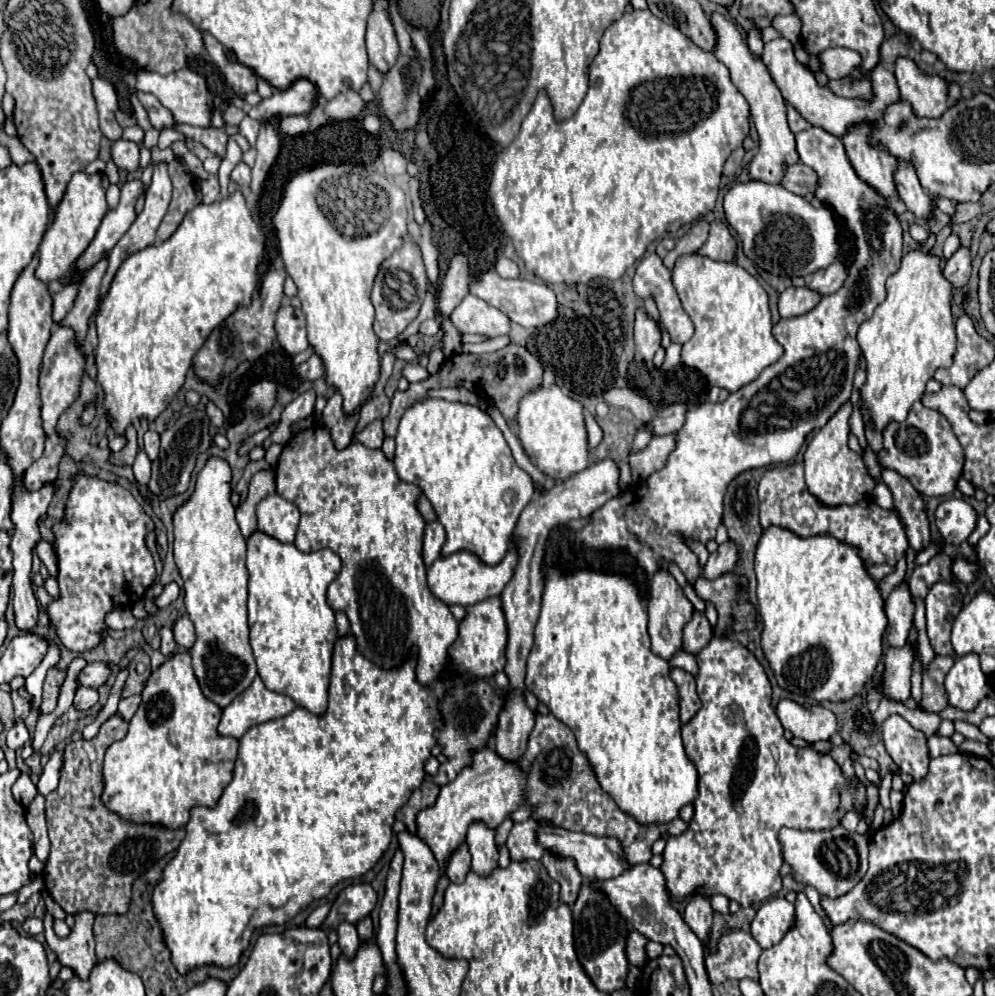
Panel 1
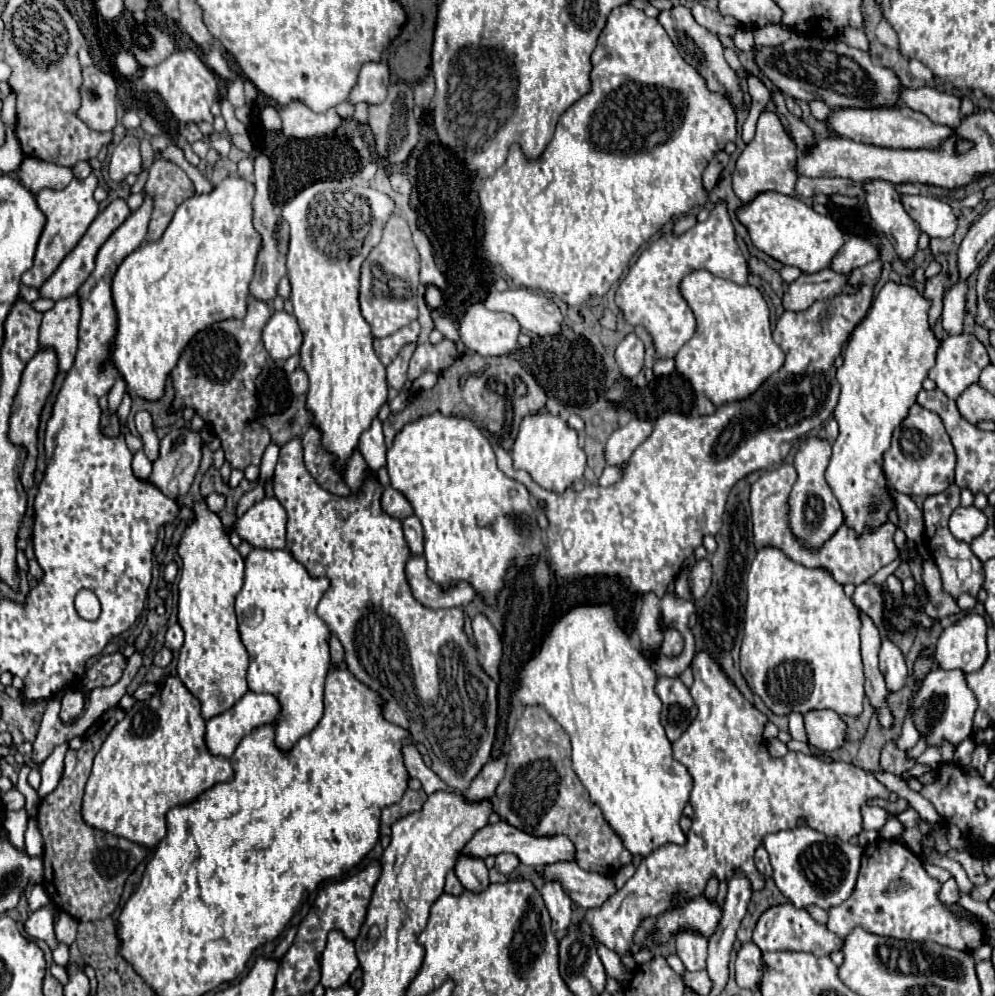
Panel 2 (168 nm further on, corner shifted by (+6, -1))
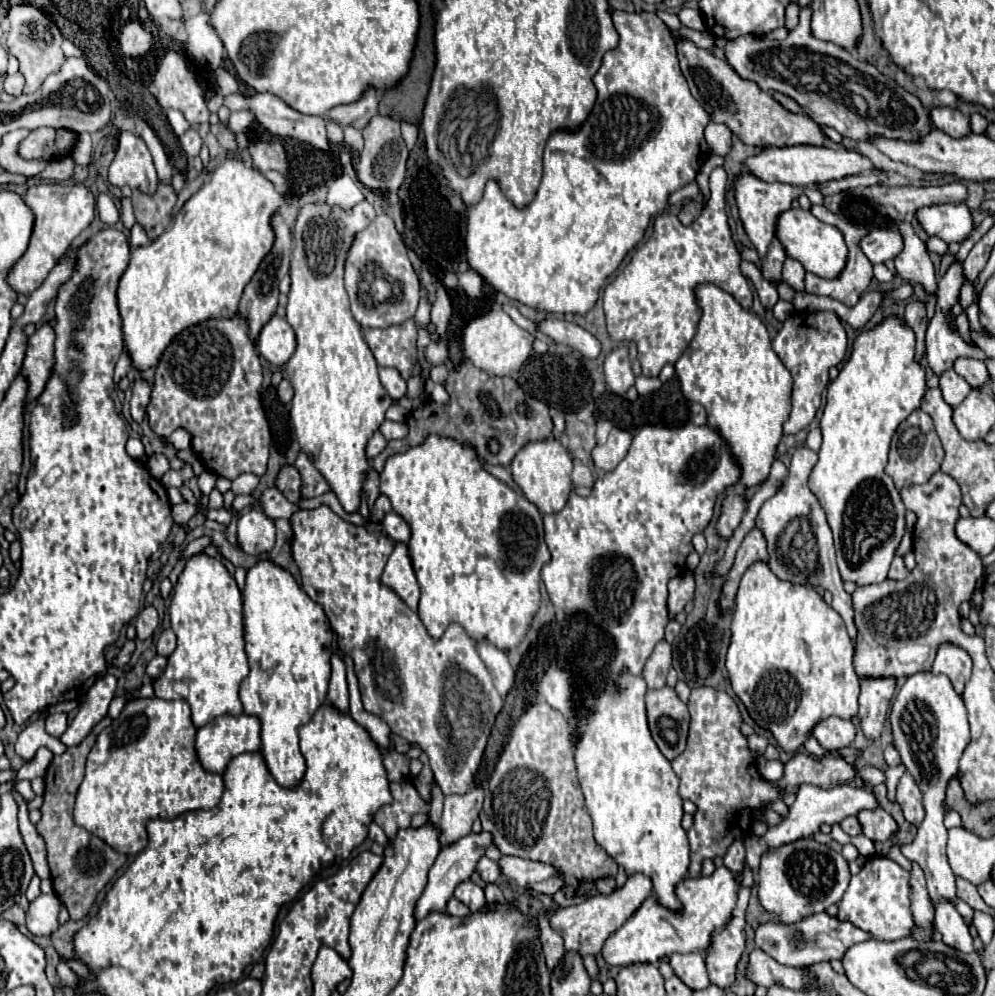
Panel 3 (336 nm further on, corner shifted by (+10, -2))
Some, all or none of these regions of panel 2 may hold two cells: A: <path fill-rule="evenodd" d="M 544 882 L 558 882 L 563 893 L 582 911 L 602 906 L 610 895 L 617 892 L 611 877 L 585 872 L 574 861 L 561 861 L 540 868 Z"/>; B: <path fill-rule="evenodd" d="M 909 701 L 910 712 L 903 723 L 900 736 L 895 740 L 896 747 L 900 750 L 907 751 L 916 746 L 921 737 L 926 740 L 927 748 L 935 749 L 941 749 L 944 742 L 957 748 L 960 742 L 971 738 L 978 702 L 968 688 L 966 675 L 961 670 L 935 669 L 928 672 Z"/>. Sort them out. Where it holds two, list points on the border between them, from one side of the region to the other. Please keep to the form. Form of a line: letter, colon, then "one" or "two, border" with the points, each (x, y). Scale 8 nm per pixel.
A: one
B: two, border (910, 712), (910, 721), (920, 737)

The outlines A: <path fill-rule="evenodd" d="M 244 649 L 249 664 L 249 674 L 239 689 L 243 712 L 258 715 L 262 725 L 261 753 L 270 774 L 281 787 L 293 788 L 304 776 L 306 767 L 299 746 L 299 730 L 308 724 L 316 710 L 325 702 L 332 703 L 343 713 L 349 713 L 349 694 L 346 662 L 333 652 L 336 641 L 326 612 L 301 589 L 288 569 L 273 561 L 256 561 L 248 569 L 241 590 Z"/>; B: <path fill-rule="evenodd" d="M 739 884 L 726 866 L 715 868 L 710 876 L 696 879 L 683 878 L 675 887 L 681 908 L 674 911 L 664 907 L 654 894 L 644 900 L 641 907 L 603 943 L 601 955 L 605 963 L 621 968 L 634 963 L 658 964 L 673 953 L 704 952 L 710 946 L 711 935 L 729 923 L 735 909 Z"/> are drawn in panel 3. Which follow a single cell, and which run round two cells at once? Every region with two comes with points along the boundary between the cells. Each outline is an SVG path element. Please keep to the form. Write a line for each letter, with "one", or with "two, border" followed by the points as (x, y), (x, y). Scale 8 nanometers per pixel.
A: two, border (333, 652), (329, 658), (330, 676), (326, 694), (327, 701)
B: one

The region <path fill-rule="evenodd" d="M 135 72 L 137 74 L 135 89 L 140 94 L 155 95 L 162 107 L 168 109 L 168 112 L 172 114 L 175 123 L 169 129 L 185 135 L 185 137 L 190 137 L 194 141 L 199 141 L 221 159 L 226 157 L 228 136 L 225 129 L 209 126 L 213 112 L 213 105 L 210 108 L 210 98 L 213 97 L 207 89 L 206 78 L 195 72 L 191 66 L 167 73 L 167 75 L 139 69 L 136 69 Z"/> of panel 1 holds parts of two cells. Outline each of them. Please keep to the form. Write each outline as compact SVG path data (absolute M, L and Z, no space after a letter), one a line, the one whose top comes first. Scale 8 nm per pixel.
M191 66L167 75L139 69L135 72L137 74L135 89L140 94L155 95L162 107L172 114L175 122L205 128L209 126L213 112L213 105L210 108L210 98L213 97L207 89L206 78L195 72Z
M175 122L169 129L185 135L185 137L190 137L194 141L199 141L221 159L226 157L228 136L224 128L211 128L210 126L205 128Z

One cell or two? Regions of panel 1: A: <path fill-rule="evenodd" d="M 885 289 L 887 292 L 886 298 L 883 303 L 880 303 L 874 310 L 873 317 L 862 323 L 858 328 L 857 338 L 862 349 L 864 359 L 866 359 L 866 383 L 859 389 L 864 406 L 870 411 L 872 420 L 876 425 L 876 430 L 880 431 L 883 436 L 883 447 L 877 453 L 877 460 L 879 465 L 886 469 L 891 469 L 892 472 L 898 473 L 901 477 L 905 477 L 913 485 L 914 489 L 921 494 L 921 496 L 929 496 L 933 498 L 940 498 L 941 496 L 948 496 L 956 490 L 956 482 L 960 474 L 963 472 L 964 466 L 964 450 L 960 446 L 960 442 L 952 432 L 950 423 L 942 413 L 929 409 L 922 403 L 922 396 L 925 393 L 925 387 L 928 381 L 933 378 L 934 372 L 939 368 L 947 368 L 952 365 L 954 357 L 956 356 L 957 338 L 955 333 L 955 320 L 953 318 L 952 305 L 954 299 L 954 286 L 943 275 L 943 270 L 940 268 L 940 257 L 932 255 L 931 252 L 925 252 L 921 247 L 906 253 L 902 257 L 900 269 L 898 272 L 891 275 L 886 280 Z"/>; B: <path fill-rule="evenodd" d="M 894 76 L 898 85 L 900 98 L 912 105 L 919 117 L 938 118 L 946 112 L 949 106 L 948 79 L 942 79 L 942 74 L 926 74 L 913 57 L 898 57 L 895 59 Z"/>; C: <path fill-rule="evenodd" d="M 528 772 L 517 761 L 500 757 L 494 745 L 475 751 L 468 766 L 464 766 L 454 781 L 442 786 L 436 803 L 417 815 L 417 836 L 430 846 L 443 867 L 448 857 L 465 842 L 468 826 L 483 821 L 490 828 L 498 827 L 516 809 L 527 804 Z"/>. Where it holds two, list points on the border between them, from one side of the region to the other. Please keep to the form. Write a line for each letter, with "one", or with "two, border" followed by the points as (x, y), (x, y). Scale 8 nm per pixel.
A: two, border (920, 400), (916, 400), (911, 405), (904, 420), (892, 419), (880, 431)
B: one
C: one

